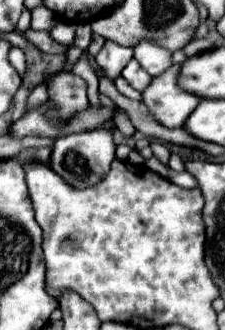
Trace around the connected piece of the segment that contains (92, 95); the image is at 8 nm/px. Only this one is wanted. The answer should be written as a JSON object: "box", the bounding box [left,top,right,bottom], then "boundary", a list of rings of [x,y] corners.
{"box":[73,51,101,107],"boundary":[[[87,51],[81,55],[81,59],[77,61],[77,65],[73,67],[73,73],[77,73],[79,77],[83,77],[87,81],[87,85],[89,85],[89,103],[93,107],[99,107],[101,105],[99,99],[97,99],[97,85],[99,85],[99,81],[97,81],[93,65],[89,63],[89,53]]]}

